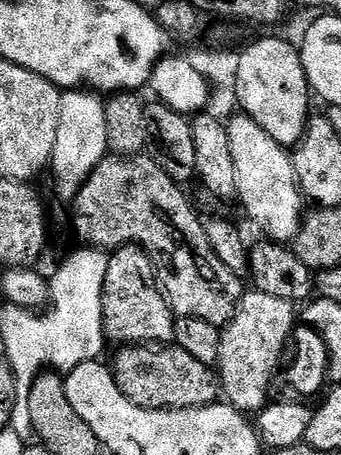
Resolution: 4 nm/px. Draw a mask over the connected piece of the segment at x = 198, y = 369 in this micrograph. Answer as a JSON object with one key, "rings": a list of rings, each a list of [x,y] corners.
{"rings":[[[124,345],[116,363],[111,364],[118,389],[134,405],[155,411],[178,411],[191,407],[209,407],[218,399],[218,379],[213,368],[202,364],[175,345]]]}

